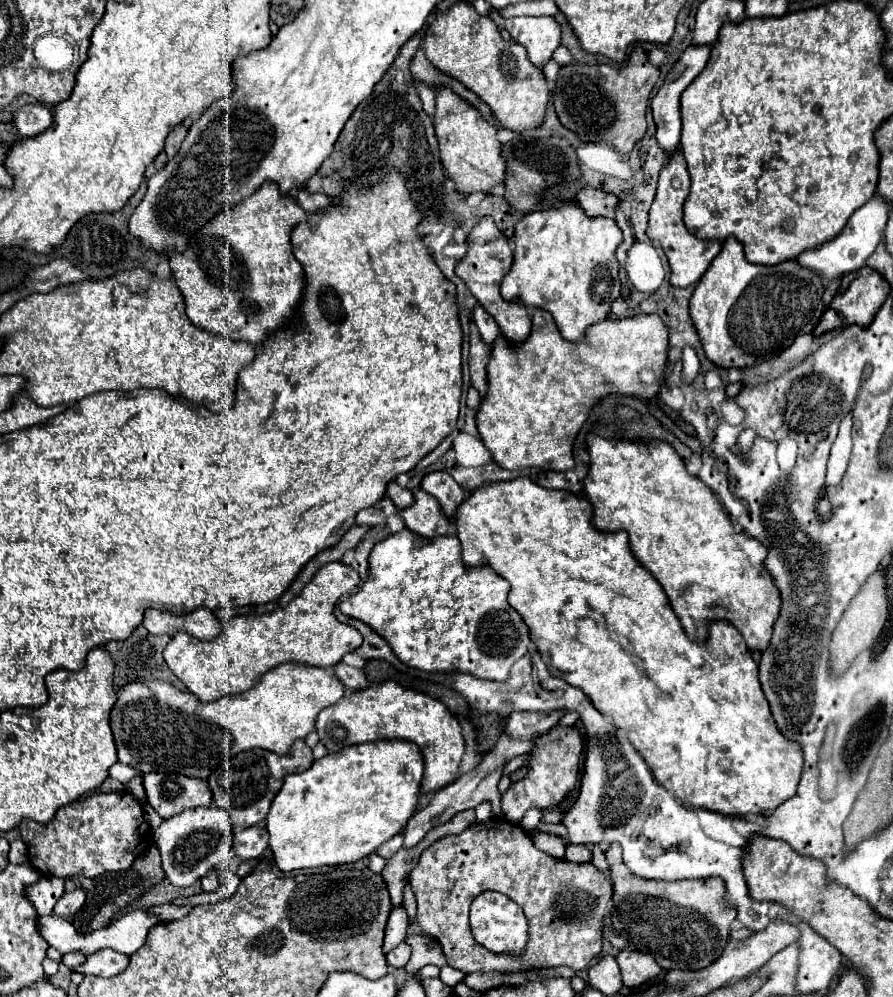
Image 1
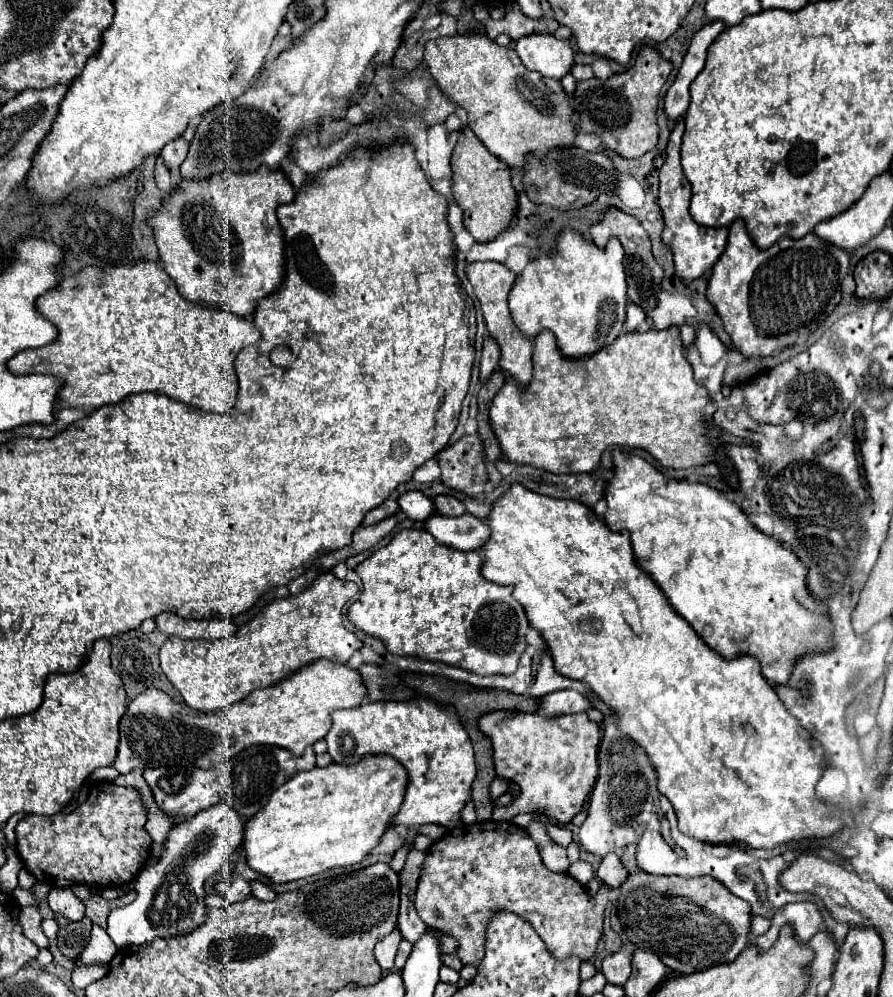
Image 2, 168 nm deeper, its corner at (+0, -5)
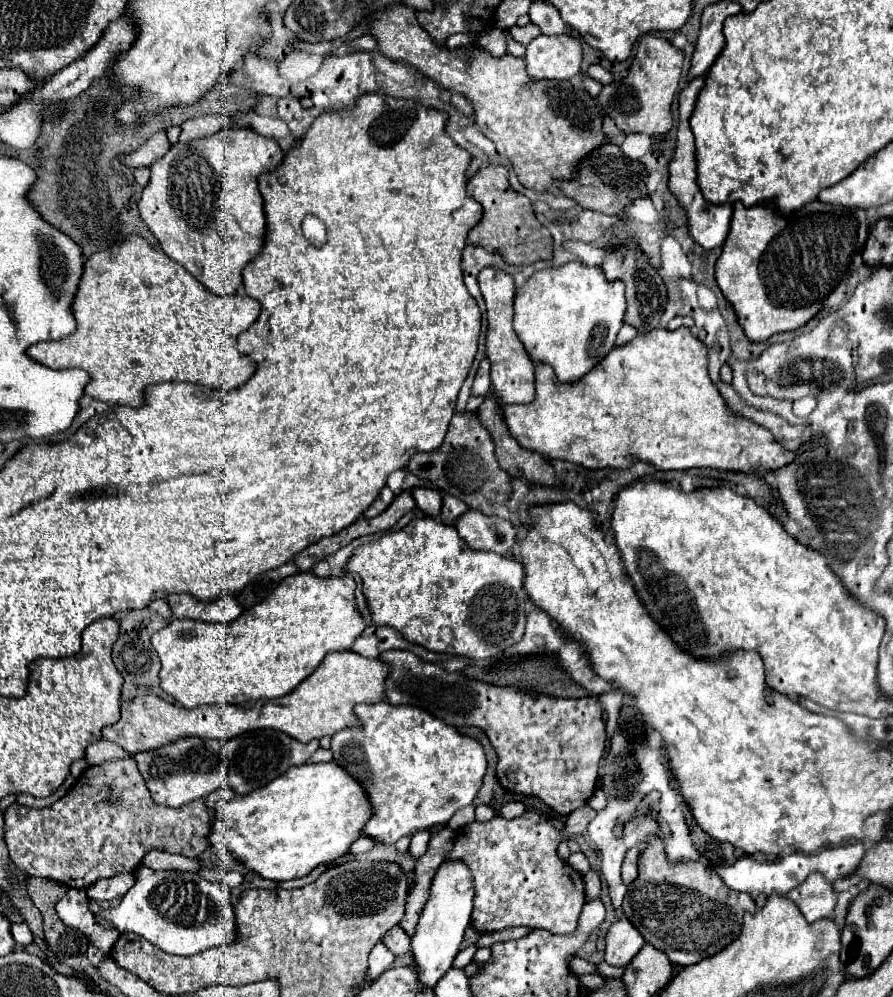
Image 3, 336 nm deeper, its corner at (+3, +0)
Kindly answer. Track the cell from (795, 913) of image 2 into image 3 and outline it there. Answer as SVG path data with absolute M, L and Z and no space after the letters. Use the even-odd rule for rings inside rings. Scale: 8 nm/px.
M820 872L810 874L800 886L788 892L786 898L798 904L800 912L806 916L808 922L816 922L820 918L830 916L836 906L836 890L832 882L828 882L828 878Z

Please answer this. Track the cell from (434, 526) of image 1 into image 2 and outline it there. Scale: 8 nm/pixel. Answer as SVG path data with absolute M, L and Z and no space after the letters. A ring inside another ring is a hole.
M433 513L427 517L427 521L423 521L423 529L431 533L437 543L463 551L475 551L487 539L487 525L483 525L483 521L471 513L461 517L445 517Z

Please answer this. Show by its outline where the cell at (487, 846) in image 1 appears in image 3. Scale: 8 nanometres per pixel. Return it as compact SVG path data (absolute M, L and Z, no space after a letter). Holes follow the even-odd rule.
M584 804L568 816L566 830L560 832L542 814L526 810L514 820L494 816L490 822L472 822L468 828L456 832L448 858L460 858L472 870L476 888L472 924L476 924L480 932L530 926L556 934L572 934L586 902L584 880L580 872L558 858L556 848L570 834L584 832L594 816L596 812Z

